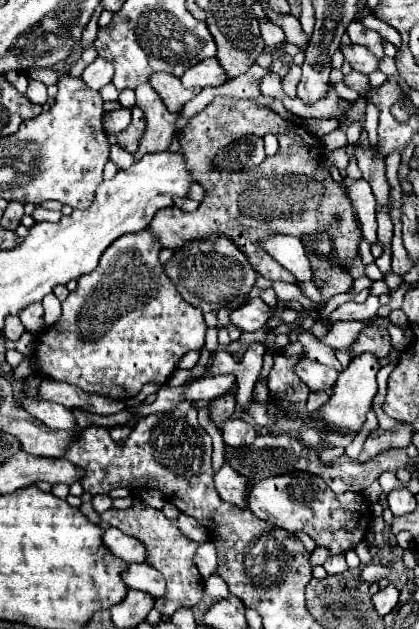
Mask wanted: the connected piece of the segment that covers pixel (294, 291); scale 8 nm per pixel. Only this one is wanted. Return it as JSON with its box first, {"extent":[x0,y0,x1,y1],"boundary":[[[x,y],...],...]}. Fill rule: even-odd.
{"extent":[273,281,314,310],"boundary":[[[273,281],[273,289],[277,293],[279,299],[299,301],[305,310],[310,310],[314,306],[314,302],[306,298],[297,283],[283,283],[283,281]]]}

